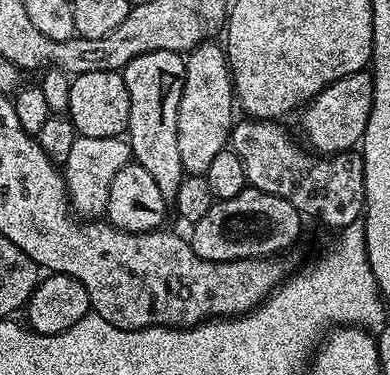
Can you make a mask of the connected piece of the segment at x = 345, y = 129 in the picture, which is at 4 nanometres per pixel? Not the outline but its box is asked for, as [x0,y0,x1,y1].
[299,69,374,156]

